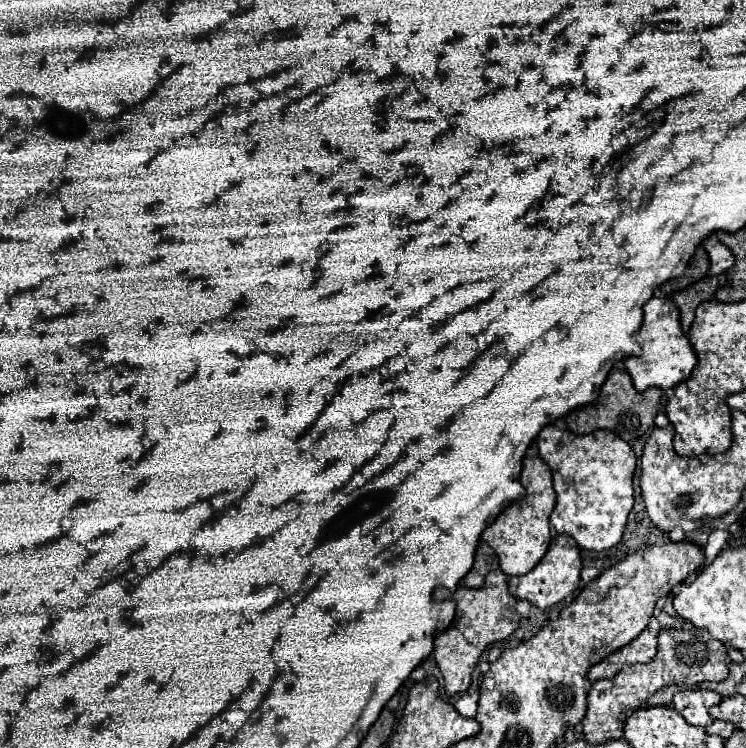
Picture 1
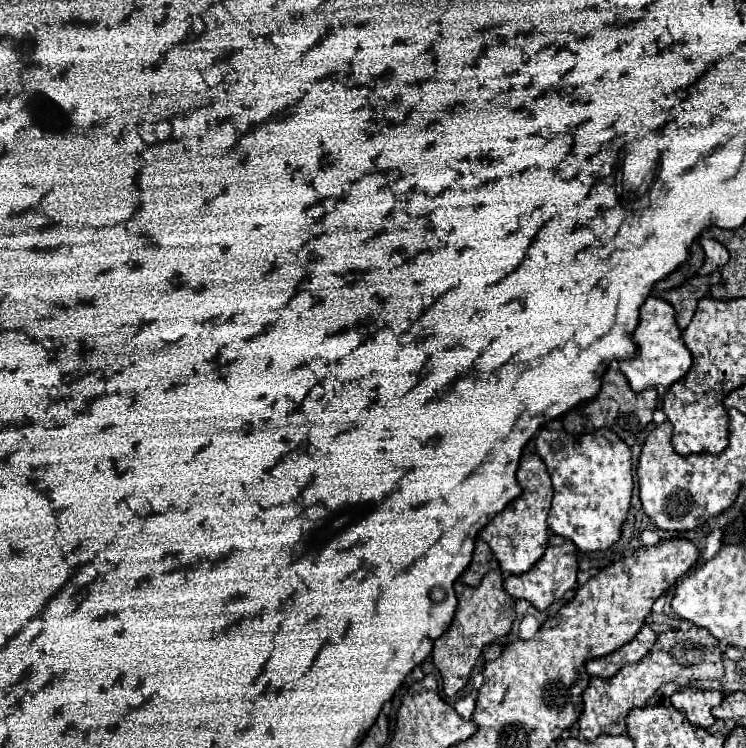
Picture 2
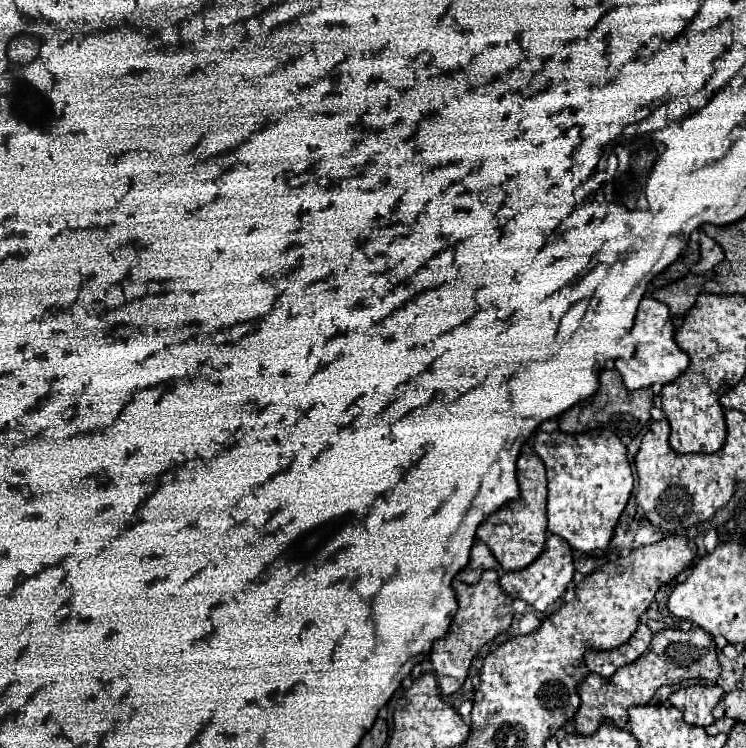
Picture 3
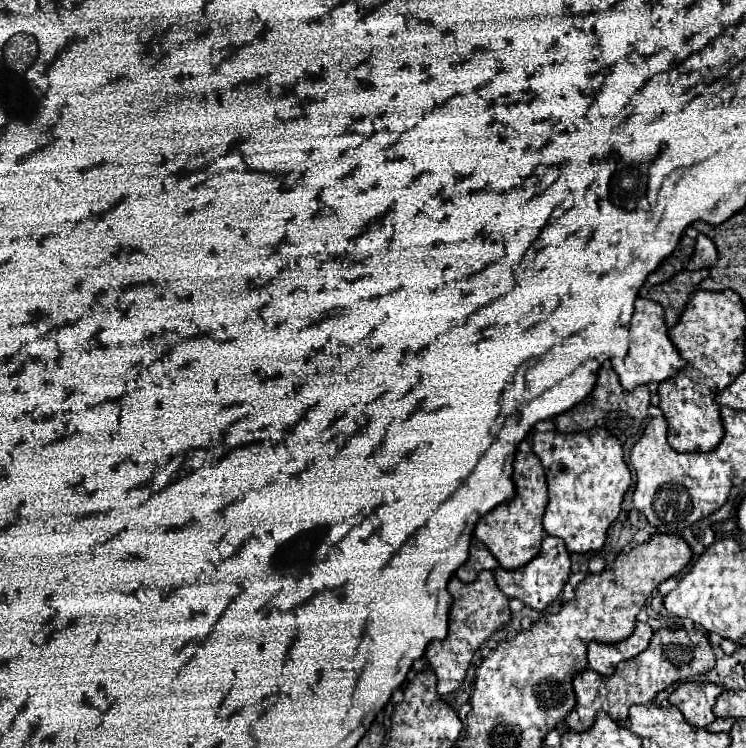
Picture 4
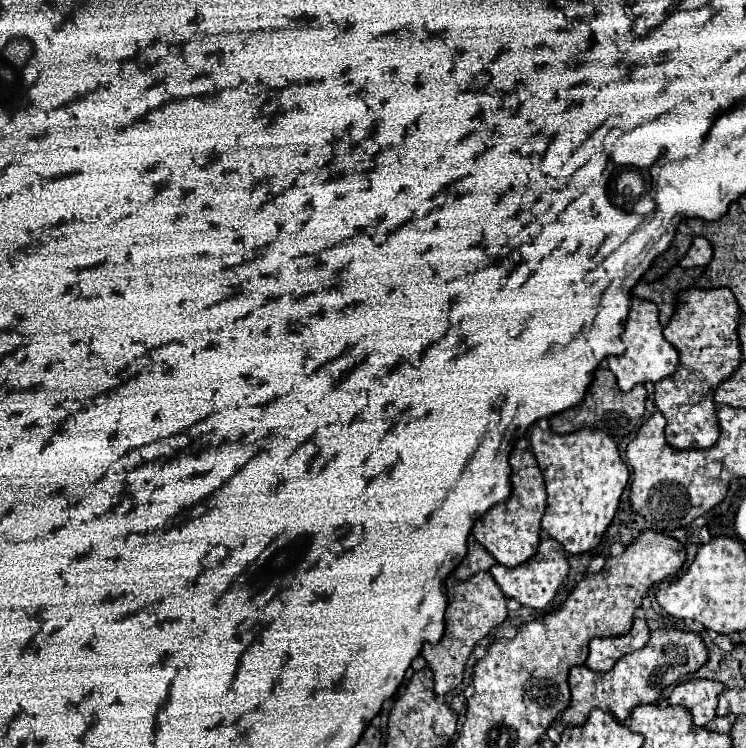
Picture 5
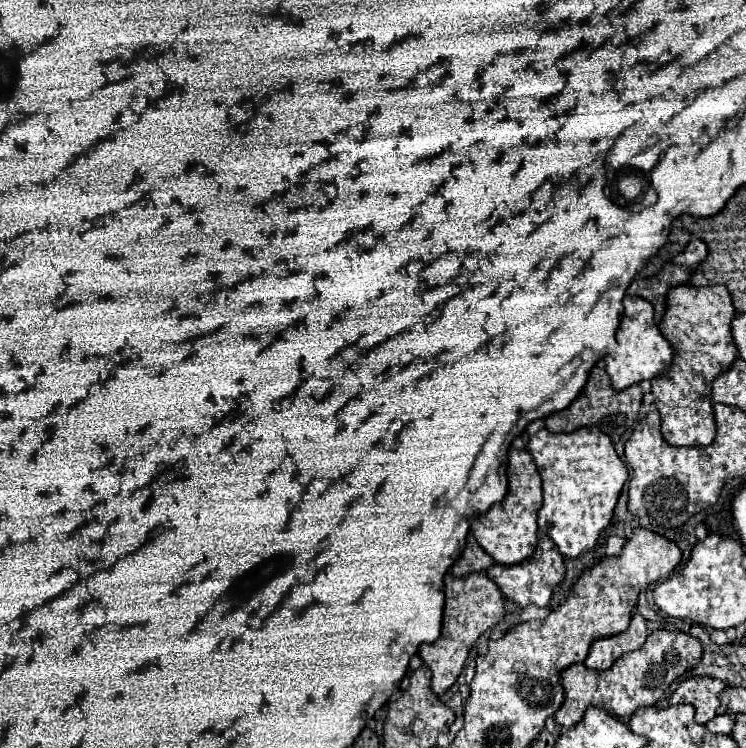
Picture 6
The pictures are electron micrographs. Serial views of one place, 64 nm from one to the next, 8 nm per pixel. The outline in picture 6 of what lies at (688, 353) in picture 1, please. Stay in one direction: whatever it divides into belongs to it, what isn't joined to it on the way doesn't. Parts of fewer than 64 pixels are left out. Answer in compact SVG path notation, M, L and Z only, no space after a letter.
M638 296L624 298L624 314L616 332L616 340L618 340L618 350L604 358L606 372L612 380L612 388L616 390L624 390L642 380L652 380L654 376L662 374L670 366L672 346L654 324L652 304L644 298L638 298Z

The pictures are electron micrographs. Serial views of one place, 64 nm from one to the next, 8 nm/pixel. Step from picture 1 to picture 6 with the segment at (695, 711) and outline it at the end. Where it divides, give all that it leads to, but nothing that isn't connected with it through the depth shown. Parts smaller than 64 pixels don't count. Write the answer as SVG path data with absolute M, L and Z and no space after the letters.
M692 676L682 680L670 698L670 704L692 704L696 708L696 722L706 724L716 716L718 694L726 688L722 680L710 676Z

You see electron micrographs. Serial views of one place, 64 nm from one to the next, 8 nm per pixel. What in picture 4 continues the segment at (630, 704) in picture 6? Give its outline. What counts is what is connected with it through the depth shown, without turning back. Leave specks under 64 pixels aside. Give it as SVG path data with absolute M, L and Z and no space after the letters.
M660 628L654 632L650 646L644 652L640 652L638 656L620 662L620 666L616 666L614 674L602 676L588 668L588 670L580 672L580 676L578 674L574 676L572 684L574 684L574 694L576 694L576 706L566 716L566 724L568 724L568 728L572 728L576 732L588 730L592 726L596 712L604 710L606 714L610 714L610 718L614 722L624 726L628 720L630 706L652 702L656 698L656 694L666 690L670 684L688 680L690 676L704 674L712 668L714 662L716 662L714 652L710 648L706 634L686 632L684 628L682 630Z

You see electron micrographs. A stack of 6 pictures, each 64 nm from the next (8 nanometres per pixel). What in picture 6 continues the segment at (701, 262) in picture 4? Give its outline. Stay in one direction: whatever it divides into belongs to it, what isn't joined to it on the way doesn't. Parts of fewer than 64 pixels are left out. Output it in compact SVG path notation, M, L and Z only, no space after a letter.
M692 238L692 240L688 242L688 248L686 248L684 252L676 254L676 256L672 258L672 262L692 268L692 266L700 264L700 262L704 260L704 256L706 256L706 244L704 244L702 240L698 240L698 238Z

